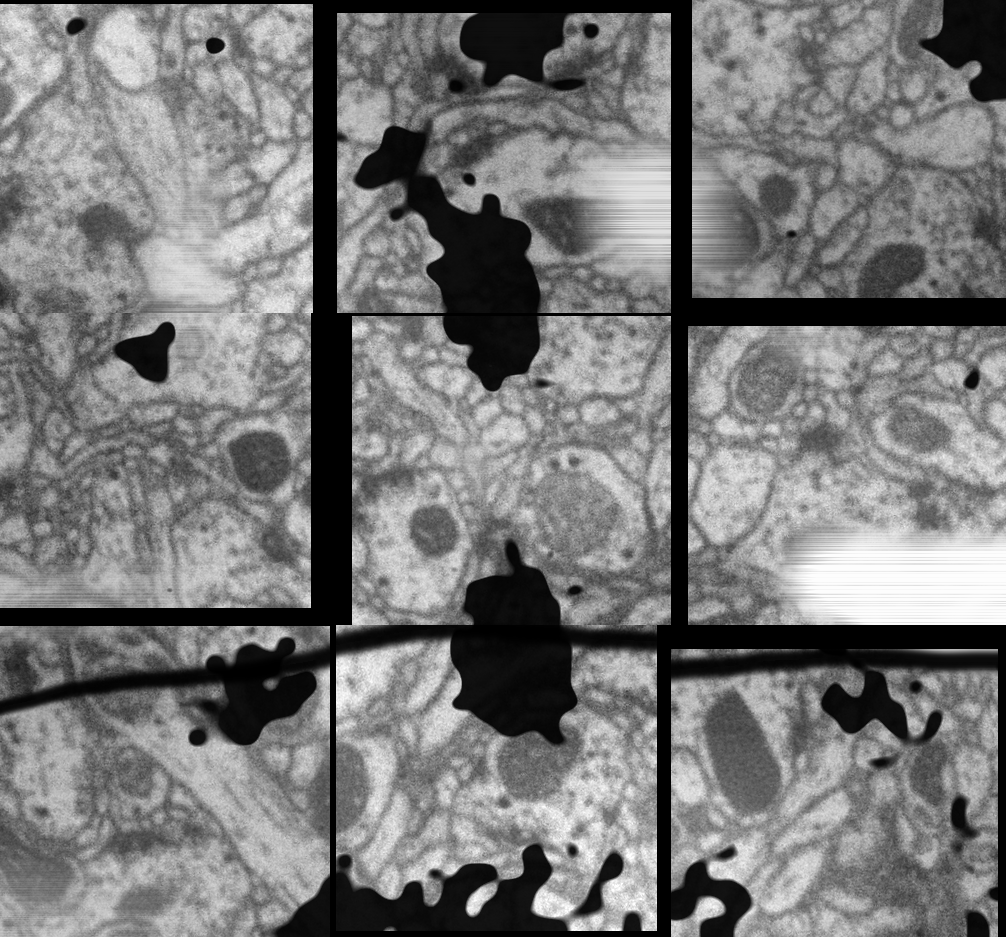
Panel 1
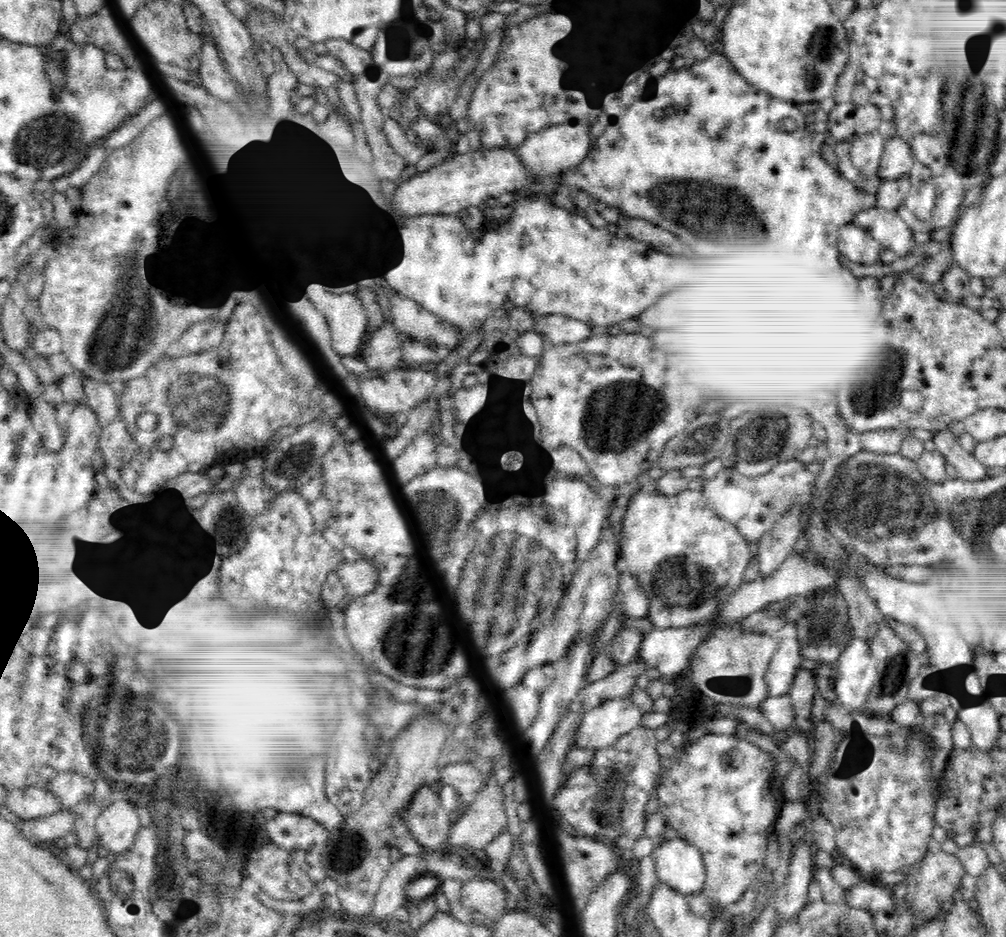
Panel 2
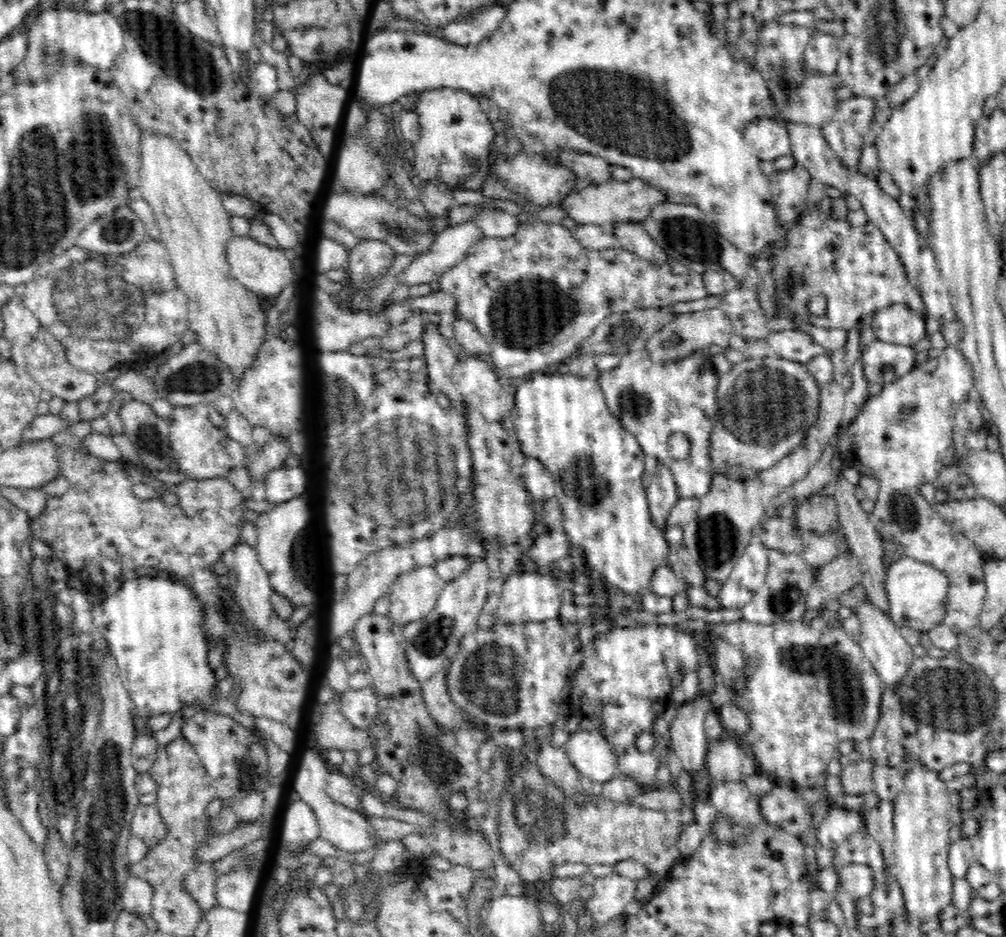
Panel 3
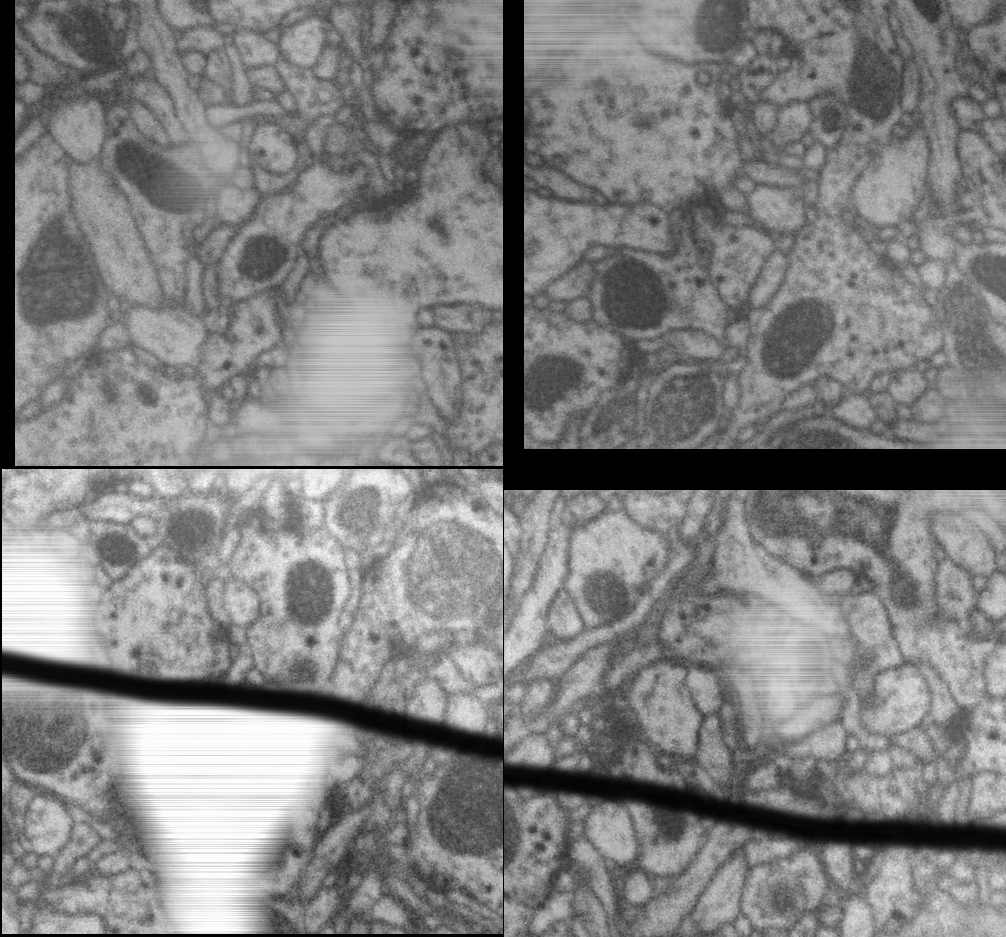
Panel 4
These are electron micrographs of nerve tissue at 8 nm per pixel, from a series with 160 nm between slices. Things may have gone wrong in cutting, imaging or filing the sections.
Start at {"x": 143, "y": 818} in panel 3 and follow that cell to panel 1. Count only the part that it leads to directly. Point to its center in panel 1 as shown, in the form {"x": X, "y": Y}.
{"x": 192, "y": 891}

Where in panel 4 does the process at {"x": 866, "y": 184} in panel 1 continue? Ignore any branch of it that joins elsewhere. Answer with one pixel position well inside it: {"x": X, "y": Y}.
{"x": 777, "y": 209}

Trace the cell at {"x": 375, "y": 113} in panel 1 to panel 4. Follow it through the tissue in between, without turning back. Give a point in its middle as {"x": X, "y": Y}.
{"x": 271, "y": 148}

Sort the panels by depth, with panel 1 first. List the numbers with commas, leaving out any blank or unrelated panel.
1, 4, 2, 3

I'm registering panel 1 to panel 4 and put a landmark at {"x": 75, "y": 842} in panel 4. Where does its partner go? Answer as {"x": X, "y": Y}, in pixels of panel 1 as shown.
{"x": 162, "y": 796}

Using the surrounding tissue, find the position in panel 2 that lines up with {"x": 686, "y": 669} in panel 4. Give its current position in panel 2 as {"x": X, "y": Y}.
{"x": 767, "y": 650}

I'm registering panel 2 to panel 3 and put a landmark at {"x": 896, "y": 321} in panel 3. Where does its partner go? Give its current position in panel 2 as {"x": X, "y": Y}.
{"x": 991, "y": 411}

